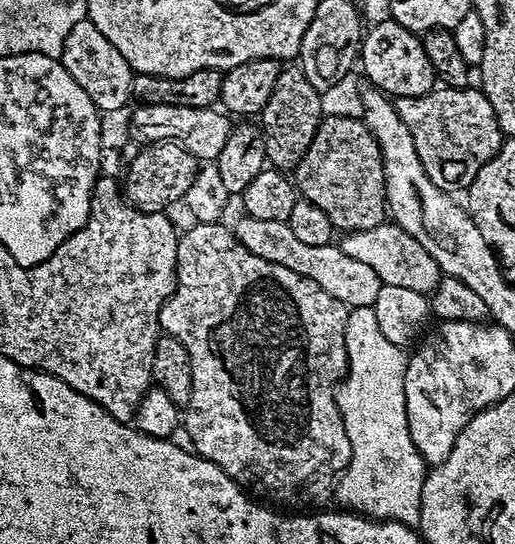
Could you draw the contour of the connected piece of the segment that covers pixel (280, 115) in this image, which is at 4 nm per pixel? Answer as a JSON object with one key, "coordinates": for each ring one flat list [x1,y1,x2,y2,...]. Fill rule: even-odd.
{"coordinates":[[282,67,280,78,276,78,276,86,272,89,272,98,268,98,260,114,266,158,273,167,279,170,293,170,300,158,308,154,308,146,312,146,312,138,316,138,316,130,324,118,322,100,323,97,312,86,312,82,304,78,301,67]]}

